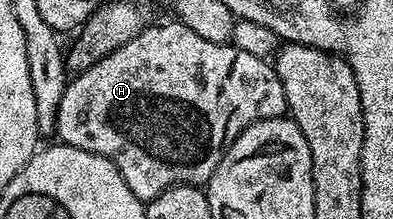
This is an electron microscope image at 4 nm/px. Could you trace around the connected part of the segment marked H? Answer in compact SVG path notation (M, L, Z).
M171 19L168 25L148 25L84 73L75 73L61 95L55 127L62 144L108 157L129 183L129 191L146 203L174 185L206 186L217 163L245 127L286 113L285 91L270 60L249 55L230 43L209 43Z

